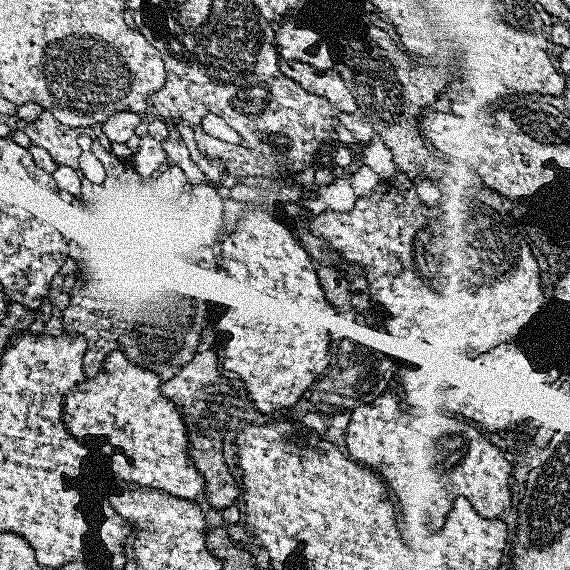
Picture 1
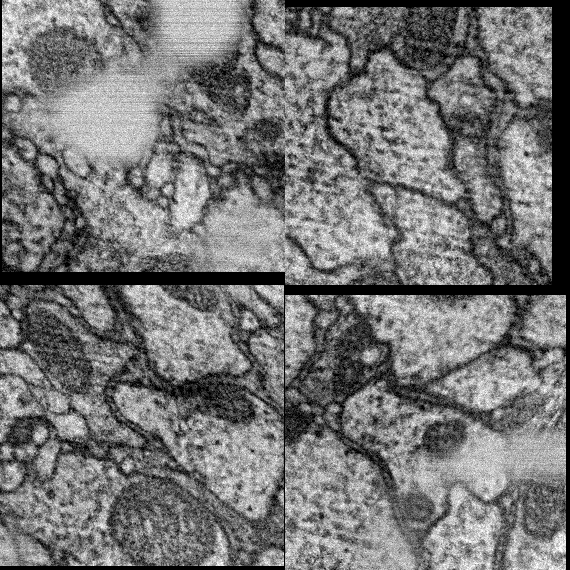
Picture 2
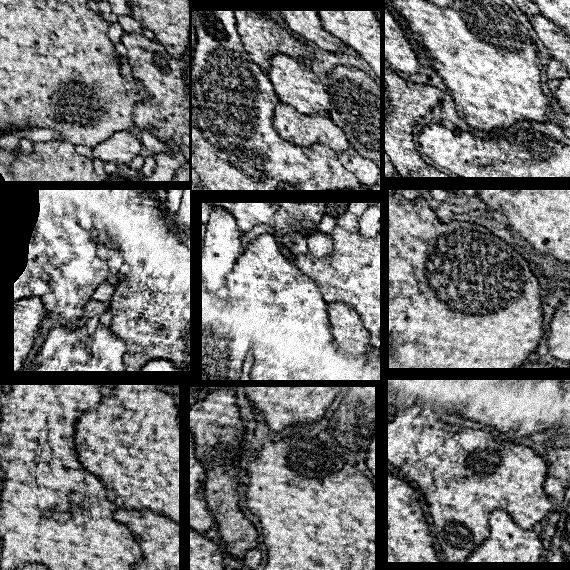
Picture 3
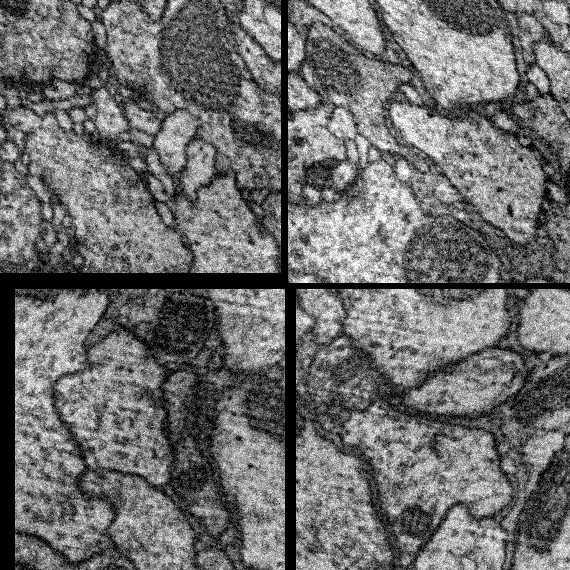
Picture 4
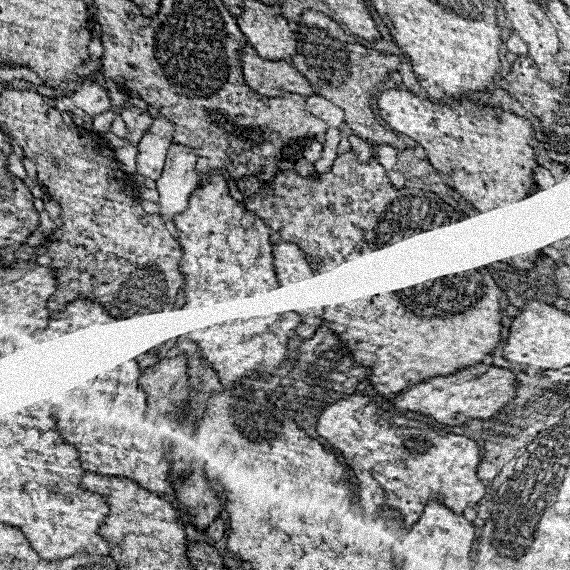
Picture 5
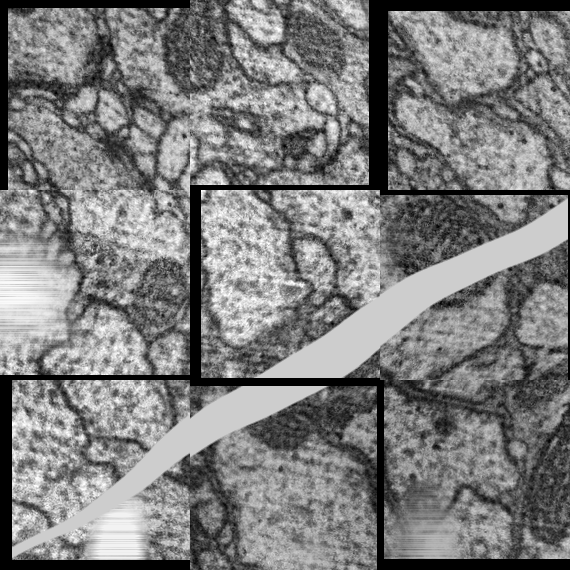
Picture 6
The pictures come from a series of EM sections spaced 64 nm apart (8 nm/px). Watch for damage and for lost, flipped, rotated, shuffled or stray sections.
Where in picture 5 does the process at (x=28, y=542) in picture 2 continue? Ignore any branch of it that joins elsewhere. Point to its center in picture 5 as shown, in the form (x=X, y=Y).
(x=293, y=273)

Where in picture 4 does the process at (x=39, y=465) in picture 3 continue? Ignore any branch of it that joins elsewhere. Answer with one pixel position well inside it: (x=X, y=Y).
(x=30, y=465)

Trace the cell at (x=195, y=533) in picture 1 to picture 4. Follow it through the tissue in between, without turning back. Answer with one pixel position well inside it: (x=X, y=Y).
(x=148, y=528)

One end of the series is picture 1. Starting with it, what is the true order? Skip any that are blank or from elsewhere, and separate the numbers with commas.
1, 2, 3, 5, 6, 4

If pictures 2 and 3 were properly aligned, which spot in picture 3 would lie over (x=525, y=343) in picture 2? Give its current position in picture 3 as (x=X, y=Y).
(x=556, y=360)

